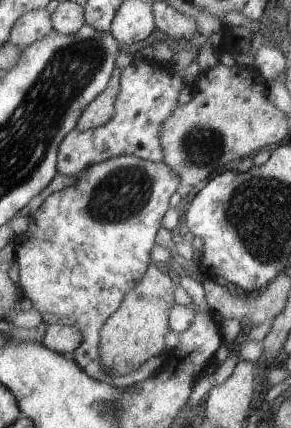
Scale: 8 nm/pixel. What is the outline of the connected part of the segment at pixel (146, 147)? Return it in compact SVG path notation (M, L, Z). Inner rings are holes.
M133 60L121 69L120 91L112 117L96 129L83 132L76 127L70 131L60 142L57 170L64 175L77 175L92 164L119 155L135 155L140 159L162 162L160 126L178 107L178 95L184 86L183 73L171 70L168 65L159 65L153 60Z

